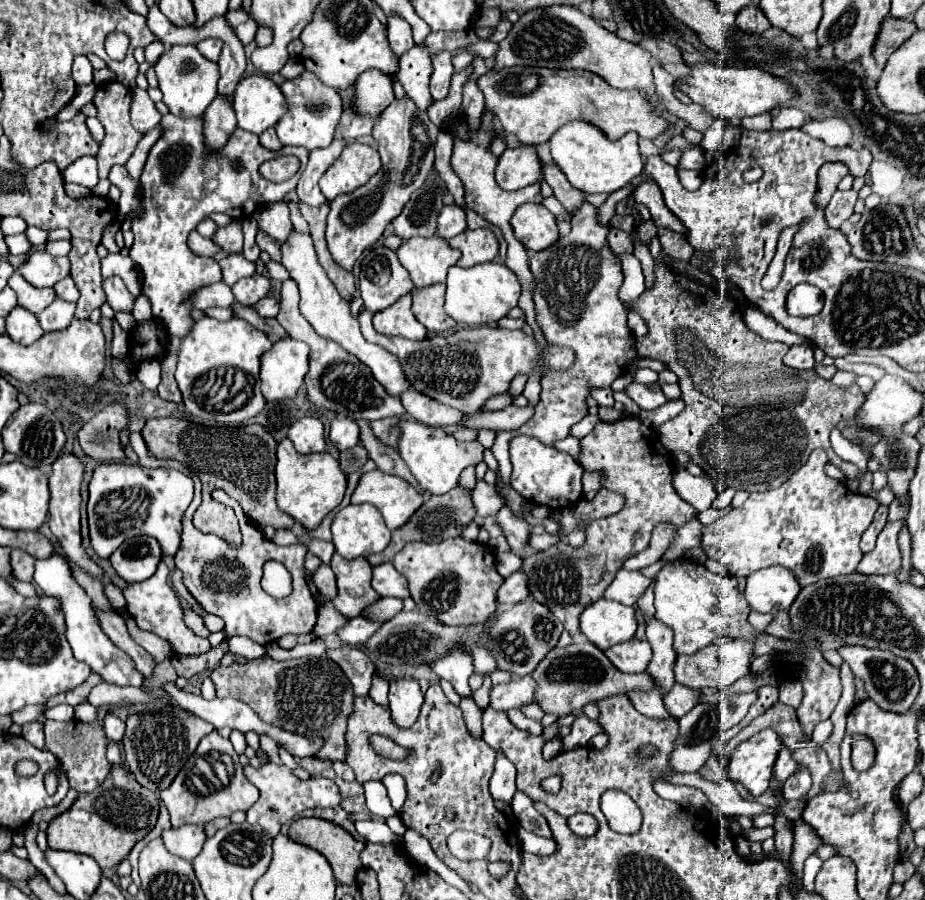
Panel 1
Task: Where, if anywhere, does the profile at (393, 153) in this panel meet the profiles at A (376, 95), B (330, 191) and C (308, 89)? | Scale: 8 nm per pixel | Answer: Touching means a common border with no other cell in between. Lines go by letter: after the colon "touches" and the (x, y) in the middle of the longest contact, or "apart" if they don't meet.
A: touches (387, 106)
B: touches (369, 179)
C: apart

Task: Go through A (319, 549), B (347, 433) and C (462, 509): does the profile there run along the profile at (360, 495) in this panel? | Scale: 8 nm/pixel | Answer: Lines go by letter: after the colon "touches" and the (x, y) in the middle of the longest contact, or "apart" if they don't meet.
A: apart
B: apart
C: touches (411, 515)

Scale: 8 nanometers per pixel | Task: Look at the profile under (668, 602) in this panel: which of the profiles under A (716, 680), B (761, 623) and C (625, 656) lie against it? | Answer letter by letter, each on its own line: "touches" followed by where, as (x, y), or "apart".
A: touches (750, 644)
B: touches (750, 623)
C: apart

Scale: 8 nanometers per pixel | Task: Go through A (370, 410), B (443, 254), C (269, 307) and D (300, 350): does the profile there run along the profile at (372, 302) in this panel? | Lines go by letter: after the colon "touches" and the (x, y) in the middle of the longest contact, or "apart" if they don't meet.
A: apart
B: touches (404, 269)
C: apart
D: apart

